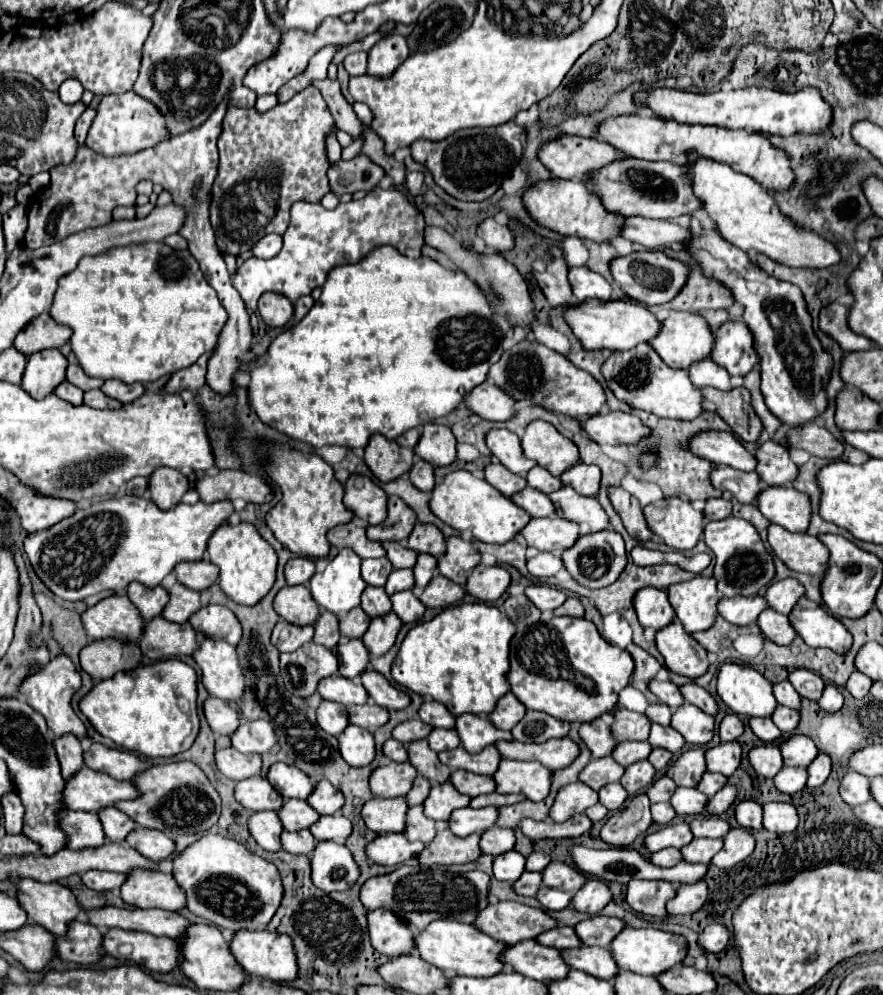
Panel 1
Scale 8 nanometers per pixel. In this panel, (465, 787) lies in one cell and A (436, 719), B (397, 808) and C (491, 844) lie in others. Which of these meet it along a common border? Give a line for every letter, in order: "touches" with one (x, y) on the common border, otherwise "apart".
A: apart
B: apart
C: apart

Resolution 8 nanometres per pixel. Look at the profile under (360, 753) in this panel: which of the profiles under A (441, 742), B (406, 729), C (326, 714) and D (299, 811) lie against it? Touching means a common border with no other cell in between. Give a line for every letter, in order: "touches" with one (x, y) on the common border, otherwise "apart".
A: apart
B: apart
C: touches (344, 730)
D: apart

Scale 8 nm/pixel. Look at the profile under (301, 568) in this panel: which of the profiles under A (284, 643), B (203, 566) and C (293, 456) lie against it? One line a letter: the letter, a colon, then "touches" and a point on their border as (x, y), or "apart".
A: apart
B: apart
C: touches (303, 556)

